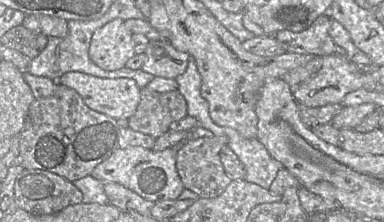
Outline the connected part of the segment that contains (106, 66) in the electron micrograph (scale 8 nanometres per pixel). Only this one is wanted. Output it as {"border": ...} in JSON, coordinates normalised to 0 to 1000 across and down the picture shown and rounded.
{"border":[[[305,81],[276,104],[242,149],[232,261],[273,320],[320,306],[354,243],[344,162],[326,90]]]}

